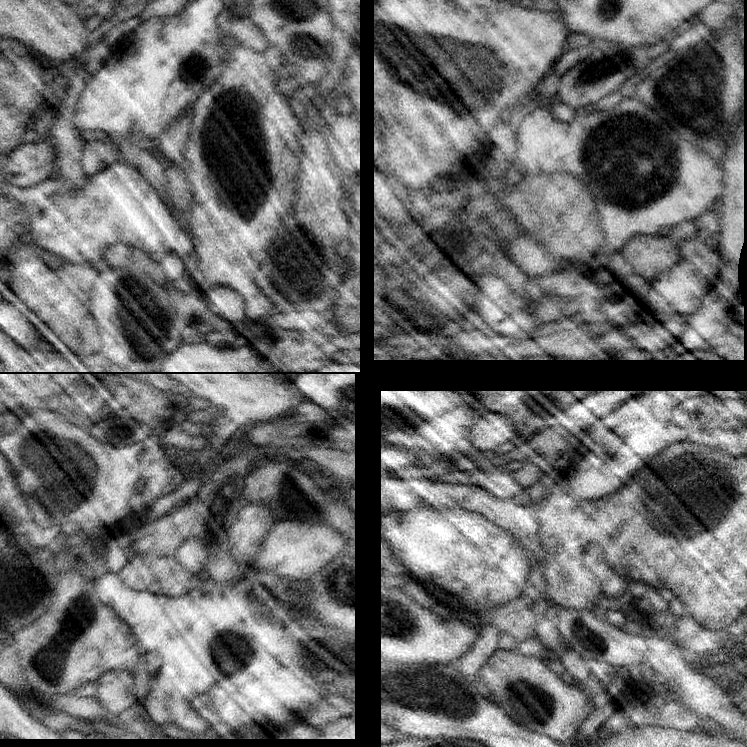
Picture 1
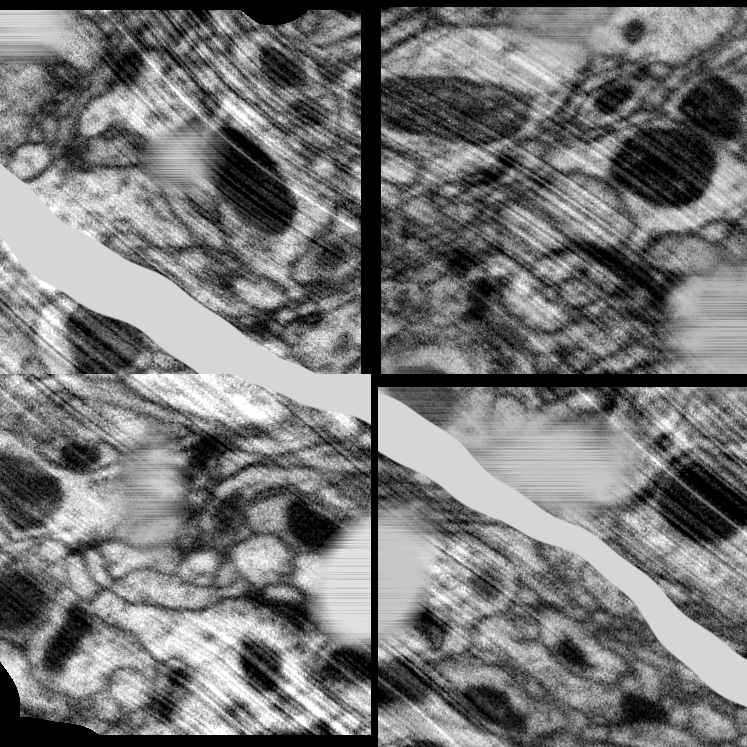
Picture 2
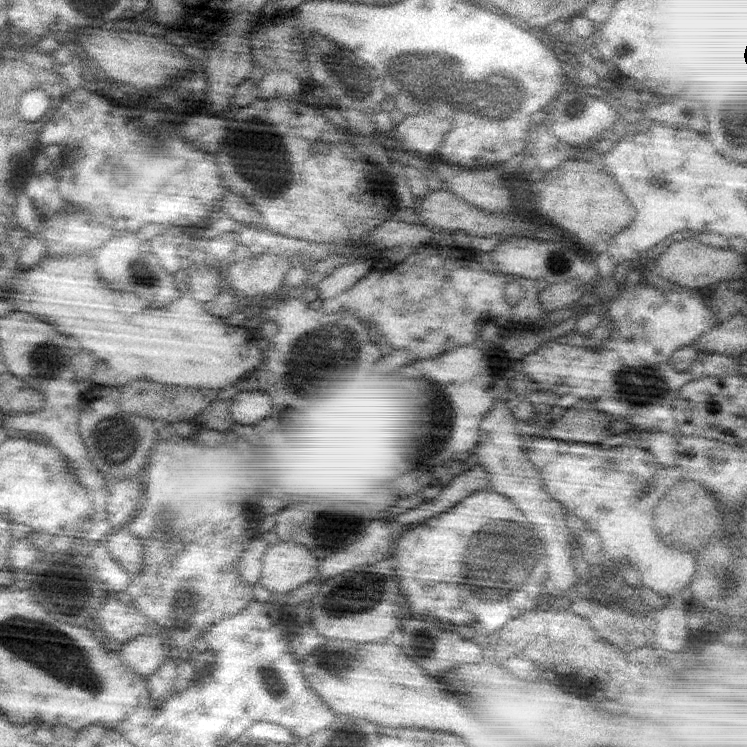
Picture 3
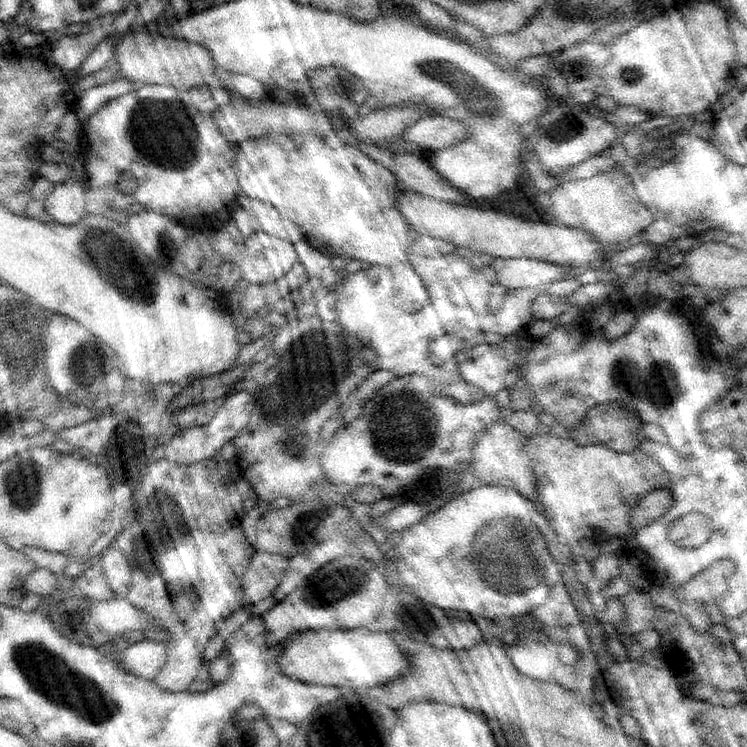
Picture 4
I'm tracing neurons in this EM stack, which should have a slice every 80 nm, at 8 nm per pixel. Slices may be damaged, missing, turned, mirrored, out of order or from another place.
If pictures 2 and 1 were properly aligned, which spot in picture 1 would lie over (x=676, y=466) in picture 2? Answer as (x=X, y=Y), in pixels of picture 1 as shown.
(x=663, y=462)

